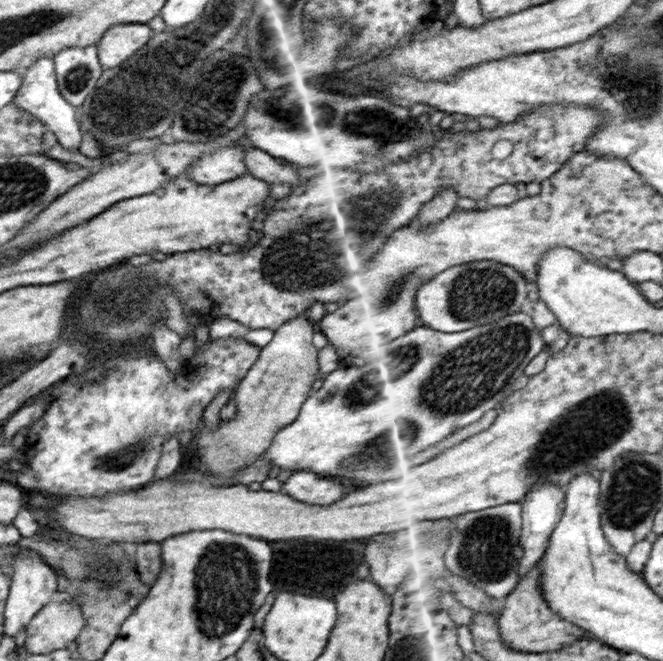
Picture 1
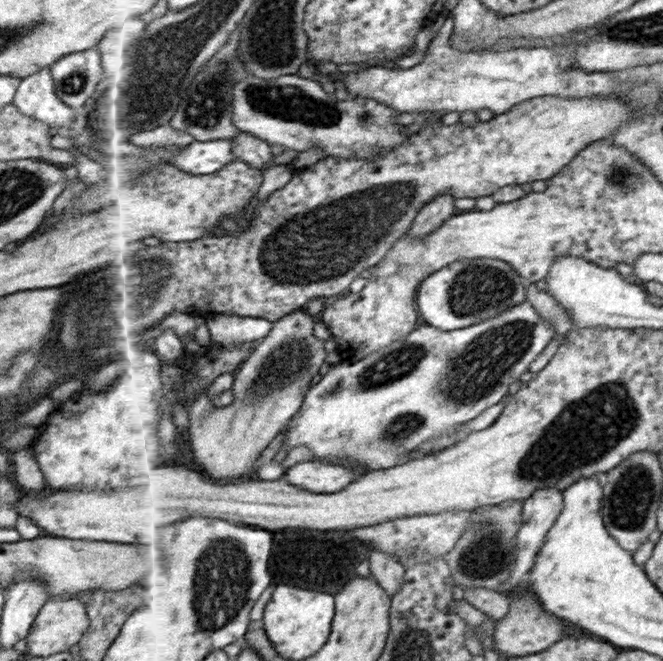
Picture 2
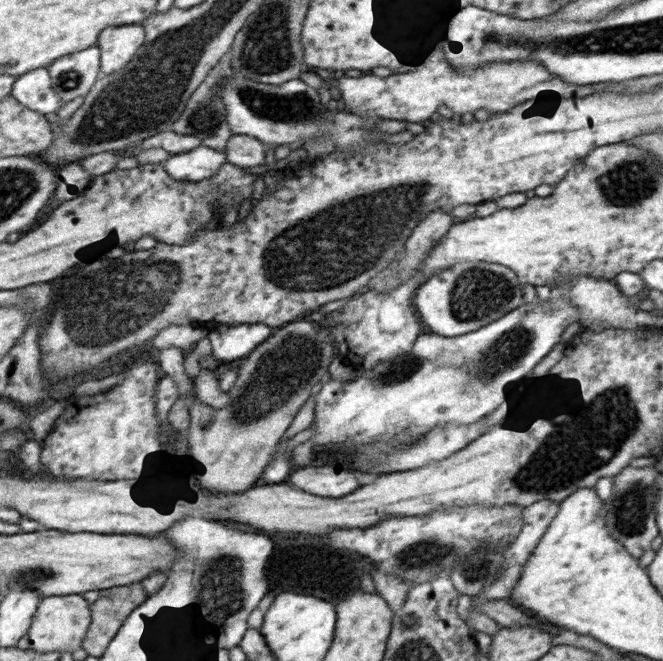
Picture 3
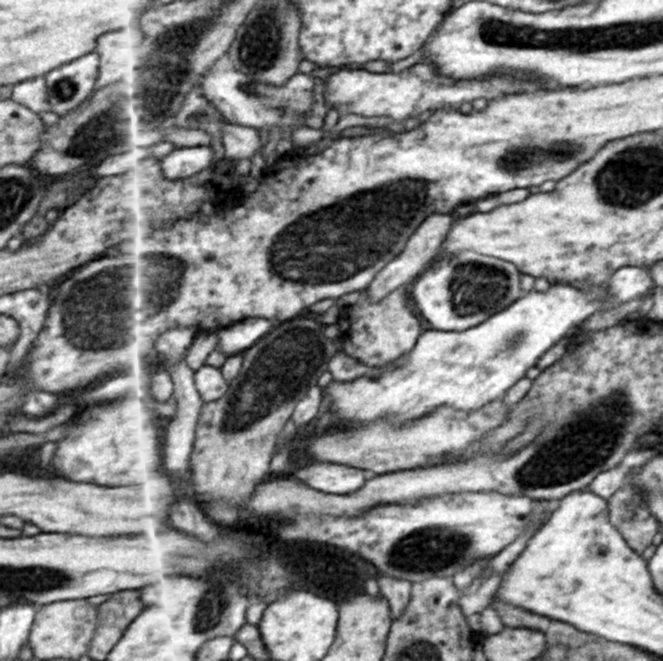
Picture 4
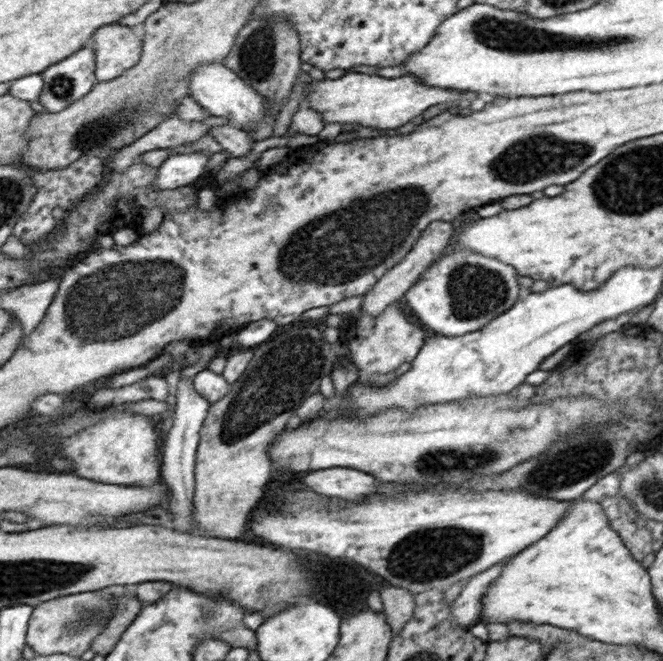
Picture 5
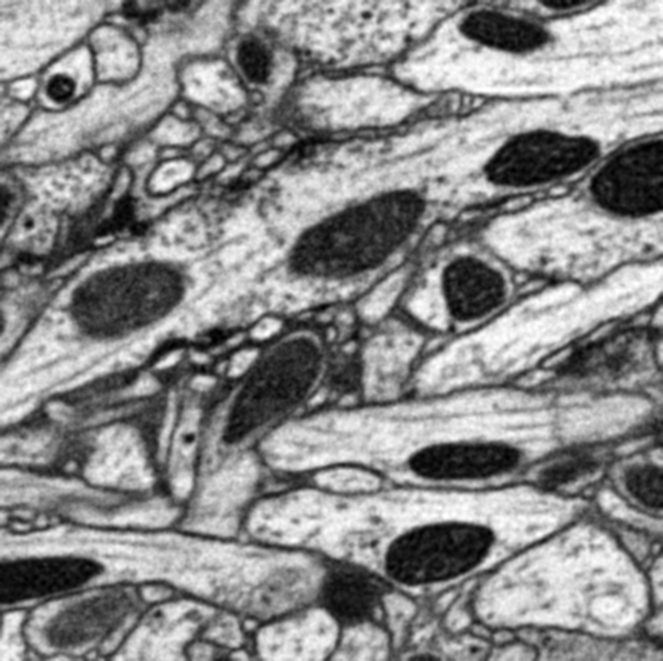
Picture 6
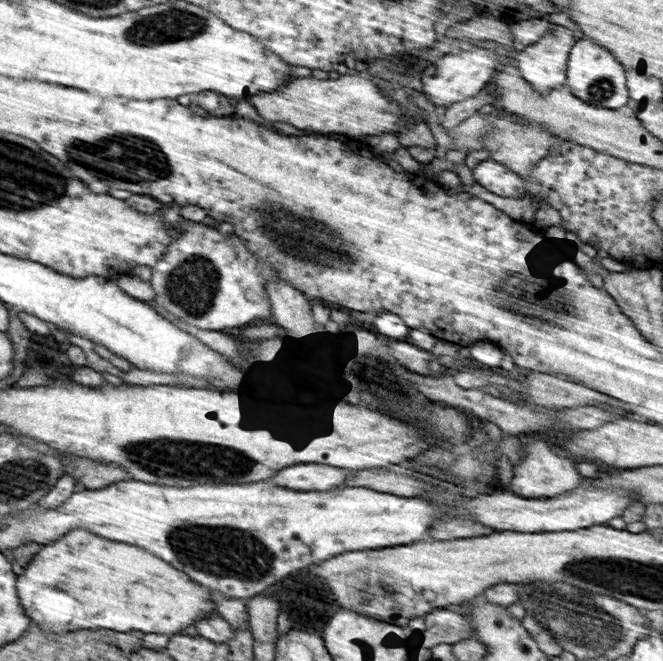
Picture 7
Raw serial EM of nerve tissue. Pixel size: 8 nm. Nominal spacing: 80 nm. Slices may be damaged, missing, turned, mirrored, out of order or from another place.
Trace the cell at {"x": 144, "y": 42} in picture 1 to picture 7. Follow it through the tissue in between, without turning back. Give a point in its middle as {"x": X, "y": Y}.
{"x": 541, "y": 65}

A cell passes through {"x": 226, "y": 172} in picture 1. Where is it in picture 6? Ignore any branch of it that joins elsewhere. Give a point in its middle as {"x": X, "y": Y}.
{"x": 173, "y": 173}

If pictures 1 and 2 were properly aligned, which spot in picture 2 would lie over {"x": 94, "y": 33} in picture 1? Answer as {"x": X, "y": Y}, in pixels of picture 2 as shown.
{"x": 93, "y": 35}

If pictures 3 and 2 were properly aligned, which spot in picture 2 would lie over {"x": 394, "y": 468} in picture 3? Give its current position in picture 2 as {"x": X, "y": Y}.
{"x": 394, "y": 462}

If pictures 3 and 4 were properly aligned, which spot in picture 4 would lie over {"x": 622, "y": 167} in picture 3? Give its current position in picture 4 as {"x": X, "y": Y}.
{"x": 622, "y": 162}

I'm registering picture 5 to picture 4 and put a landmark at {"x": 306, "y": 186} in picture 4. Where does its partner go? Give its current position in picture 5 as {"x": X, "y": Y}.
{"x": 306, "y": 191}

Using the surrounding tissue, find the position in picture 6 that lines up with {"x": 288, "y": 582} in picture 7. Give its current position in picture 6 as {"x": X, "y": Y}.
{"x": 374, "y": 582}

